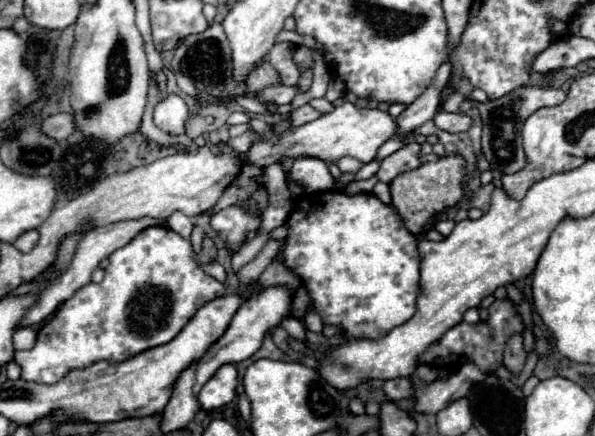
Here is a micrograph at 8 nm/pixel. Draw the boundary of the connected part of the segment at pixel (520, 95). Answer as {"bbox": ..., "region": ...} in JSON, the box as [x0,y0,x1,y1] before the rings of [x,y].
{"bbox":[478,86,566,172],"region":[[[524,86],[516,88],[516,92],[510,92],[506,98],[500,100],[490,100],[486,104],[478,104],[480,118],[482,118],[482,152],[486,160],[490,162],[492,170],[502,170],[502,172],[518,172],[526,164],[526,156],[522,150],[522,136],[518,124],[524,124],[532,112],[544,108],[544,106],[556,106],[566,98],[566,92],[560,88],[552,86]]]}

